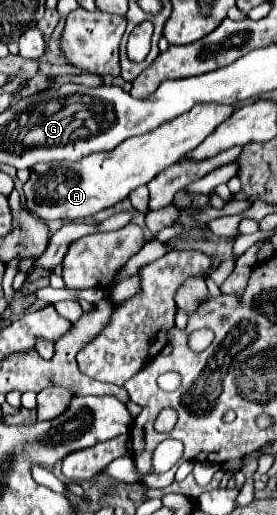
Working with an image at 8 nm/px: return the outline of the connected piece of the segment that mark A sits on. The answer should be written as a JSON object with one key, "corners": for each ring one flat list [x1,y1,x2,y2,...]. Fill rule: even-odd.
{"corners":[[201,102,195,104,187,114,173,118,159,126,159,130,151,130,151,134,141,134,121,142,111,152,91,154,79,162,49,162,37,164,31,168,31,178,25,182,23,190,27,196,27,206,45,220,55,218,87,218,93,216,117,202,125,200,131,190,151,182,155,174,165,170,167,166,179,162,185,154,195,150,215,128,225,122,233,114,235,106,221,106,217,102]]}

